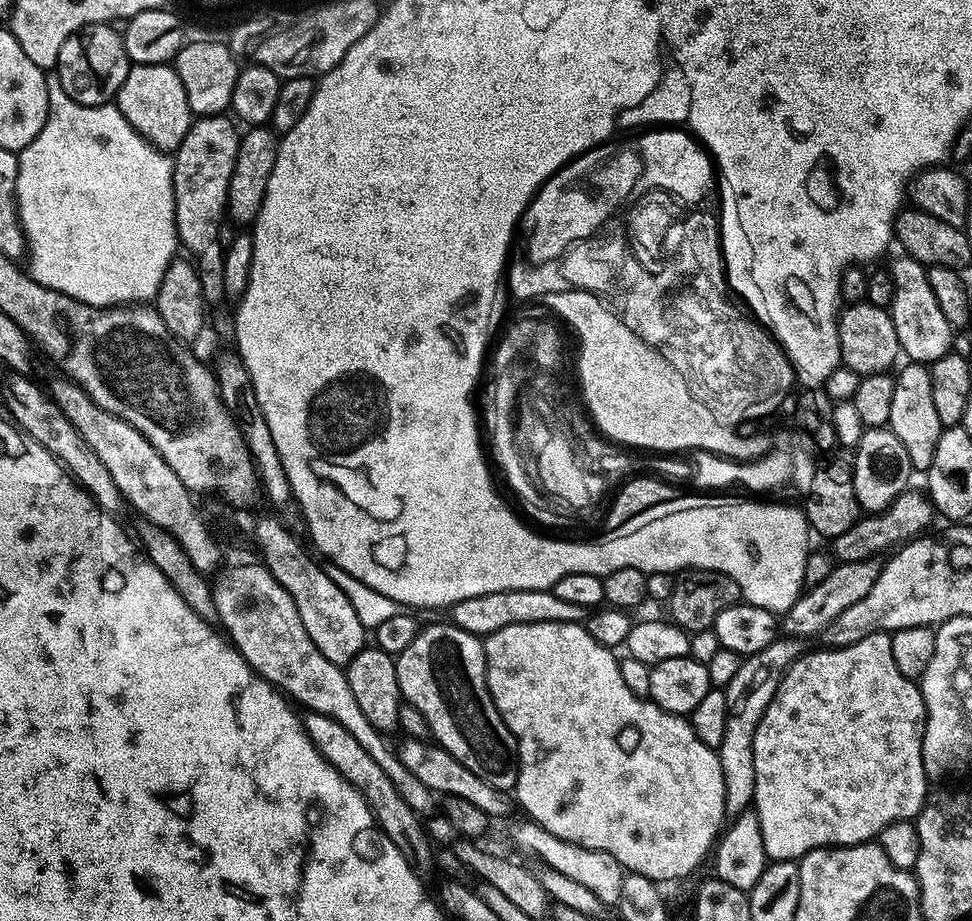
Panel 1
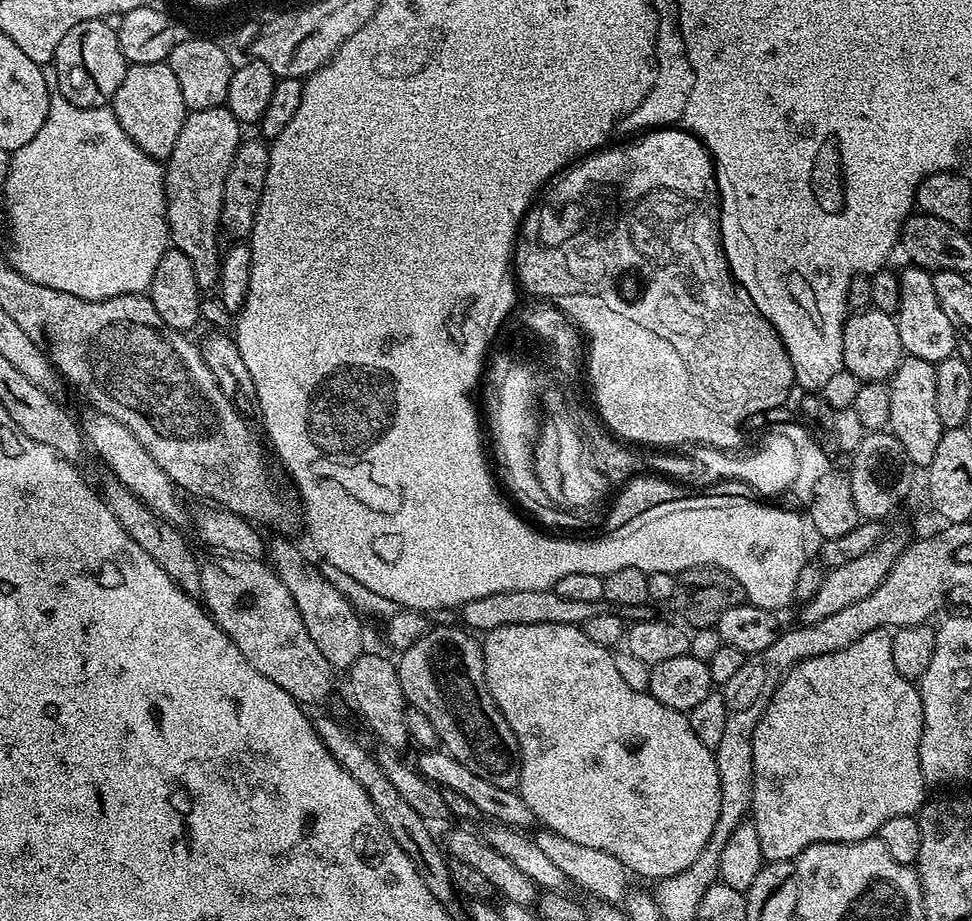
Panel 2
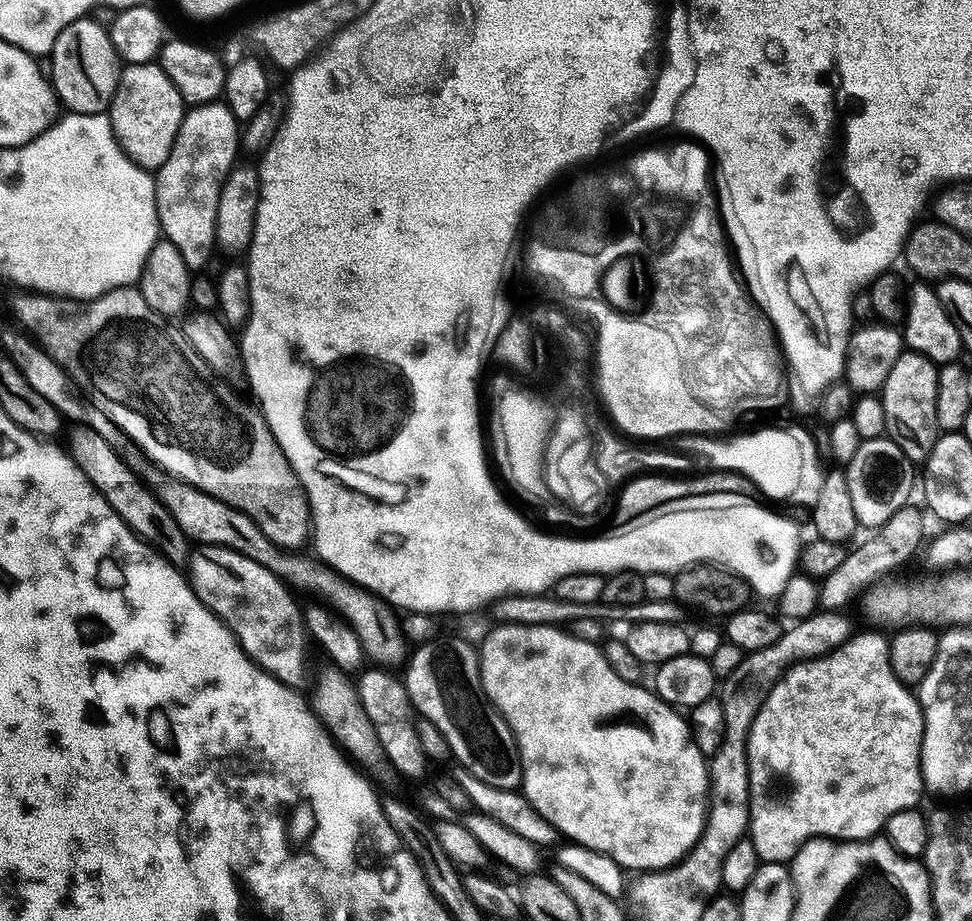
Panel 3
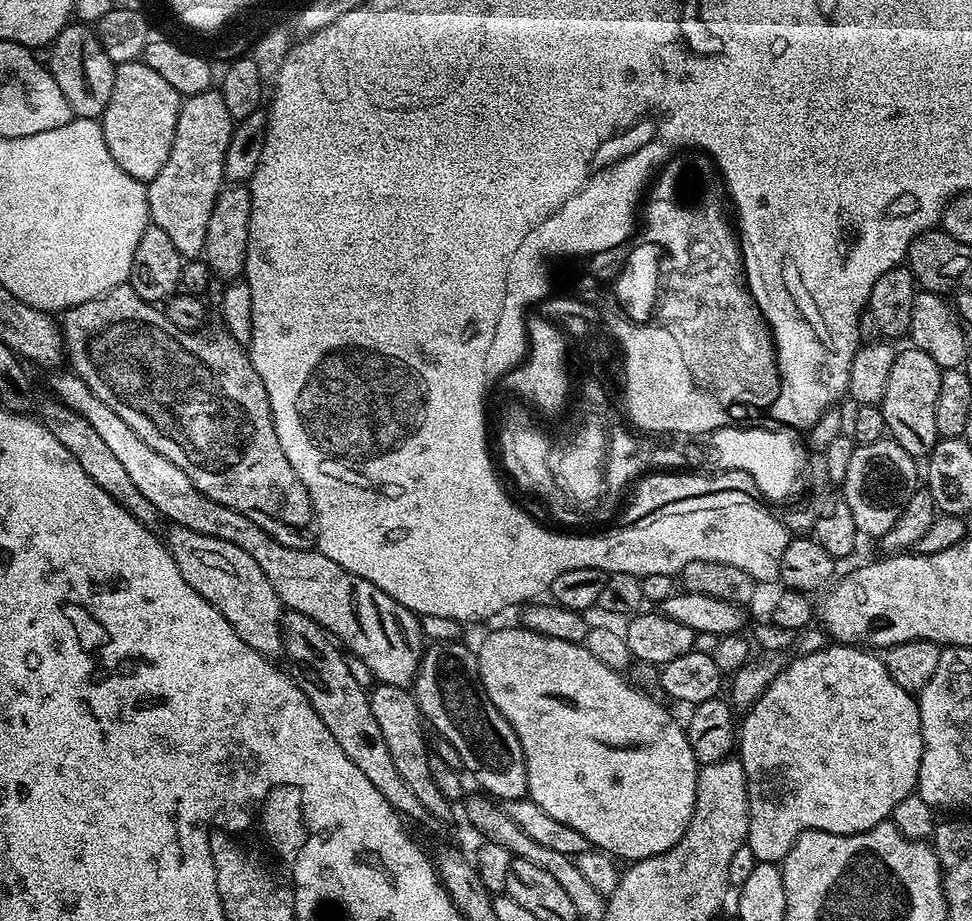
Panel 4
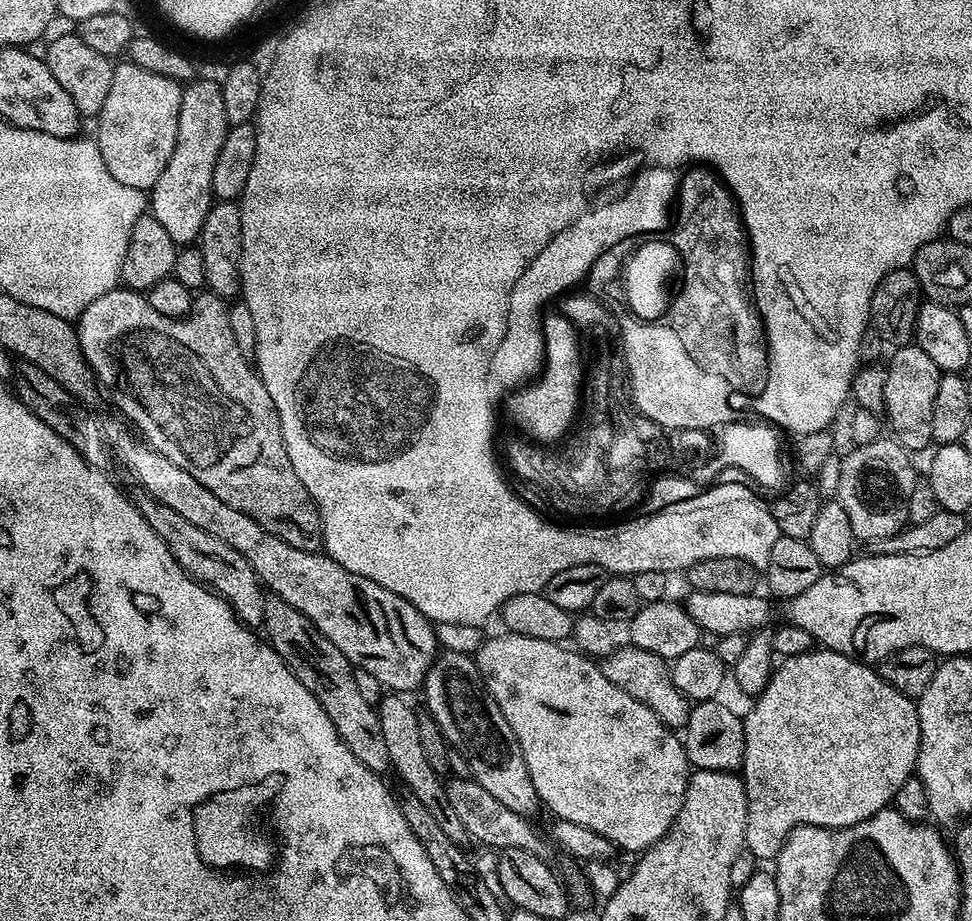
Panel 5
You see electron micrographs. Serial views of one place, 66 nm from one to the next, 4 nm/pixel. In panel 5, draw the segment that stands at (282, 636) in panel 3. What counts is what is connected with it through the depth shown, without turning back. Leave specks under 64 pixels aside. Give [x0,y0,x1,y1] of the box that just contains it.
[128,486,264,628]

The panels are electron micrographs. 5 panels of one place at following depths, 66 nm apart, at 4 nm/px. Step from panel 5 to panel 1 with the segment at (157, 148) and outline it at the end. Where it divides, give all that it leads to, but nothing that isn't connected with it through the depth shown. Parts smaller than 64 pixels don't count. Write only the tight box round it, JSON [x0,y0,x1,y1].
[114,64,194,154]

